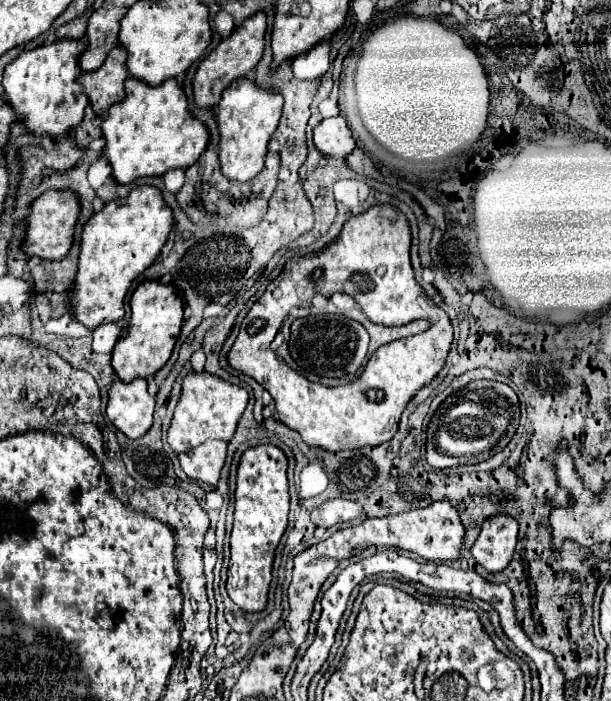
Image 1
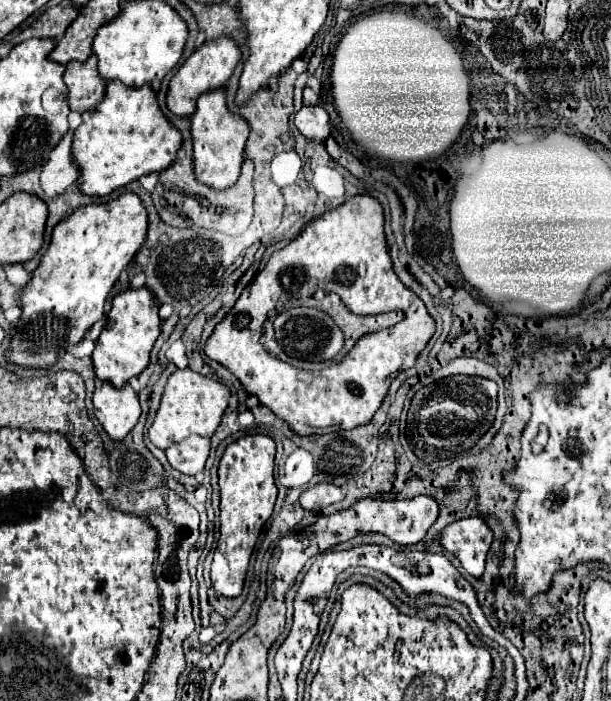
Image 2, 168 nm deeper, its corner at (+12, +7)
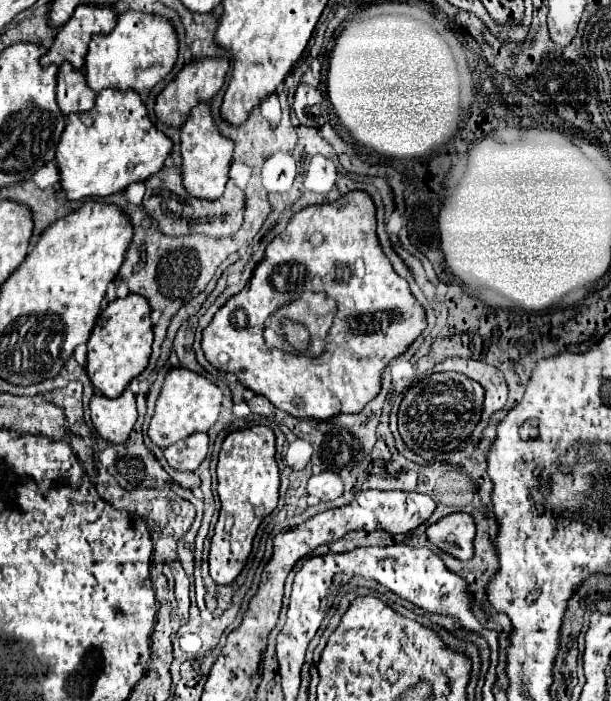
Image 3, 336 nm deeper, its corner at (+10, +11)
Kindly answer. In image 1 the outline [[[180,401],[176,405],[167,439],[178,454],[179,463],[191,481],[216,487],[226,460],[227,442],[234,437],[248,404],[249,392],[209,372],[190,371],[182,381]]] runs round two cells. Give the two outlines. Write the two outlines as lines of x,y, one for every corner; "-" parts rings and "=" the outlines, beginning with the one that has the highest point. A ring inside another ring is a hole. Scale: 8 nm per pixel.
190,371
182,381
180,401
176,405
167,439
170,448
181,454
191,448
216,439
228,442
234,437
241,416
248,404
249,392
209,372
=
210,439
178,454
179,463
191,481
216,487
226,460
227,442

